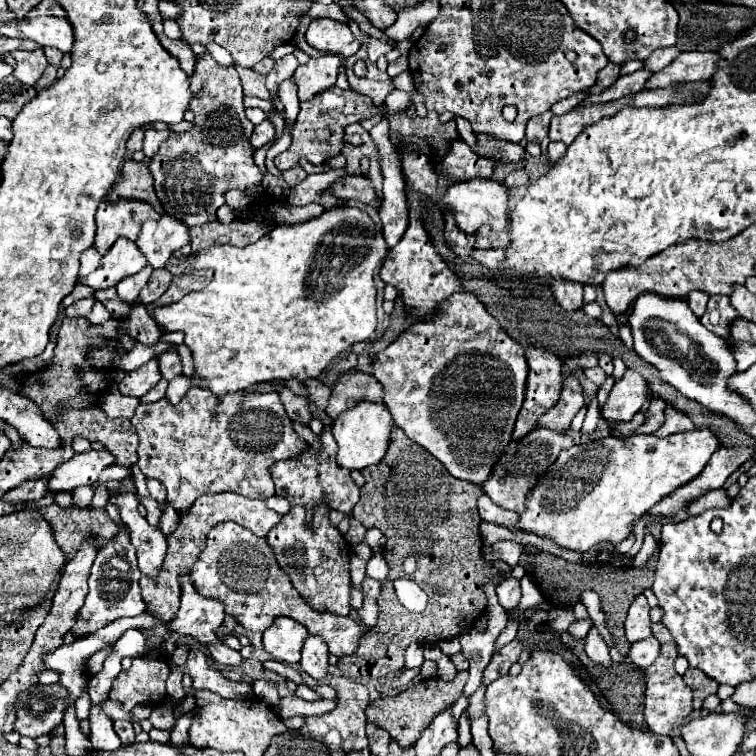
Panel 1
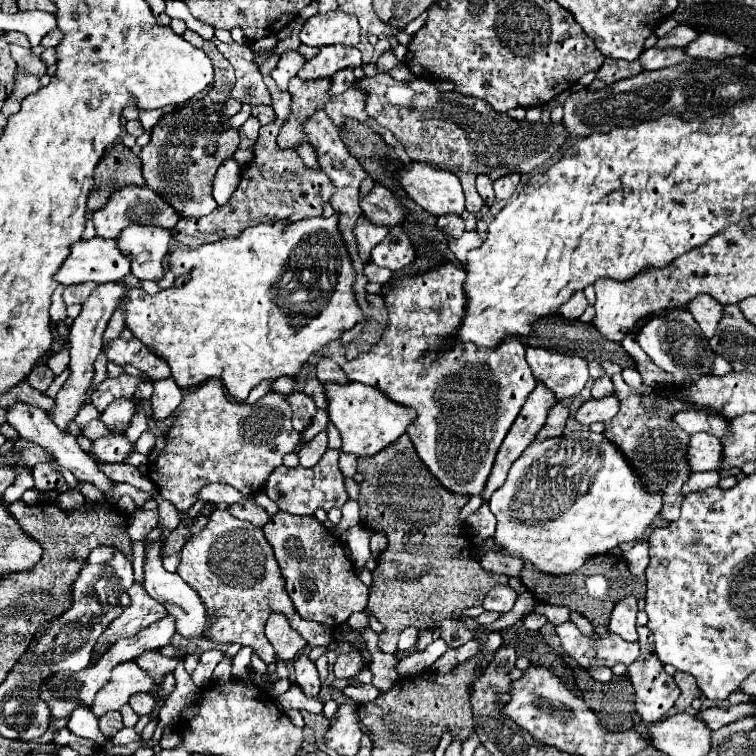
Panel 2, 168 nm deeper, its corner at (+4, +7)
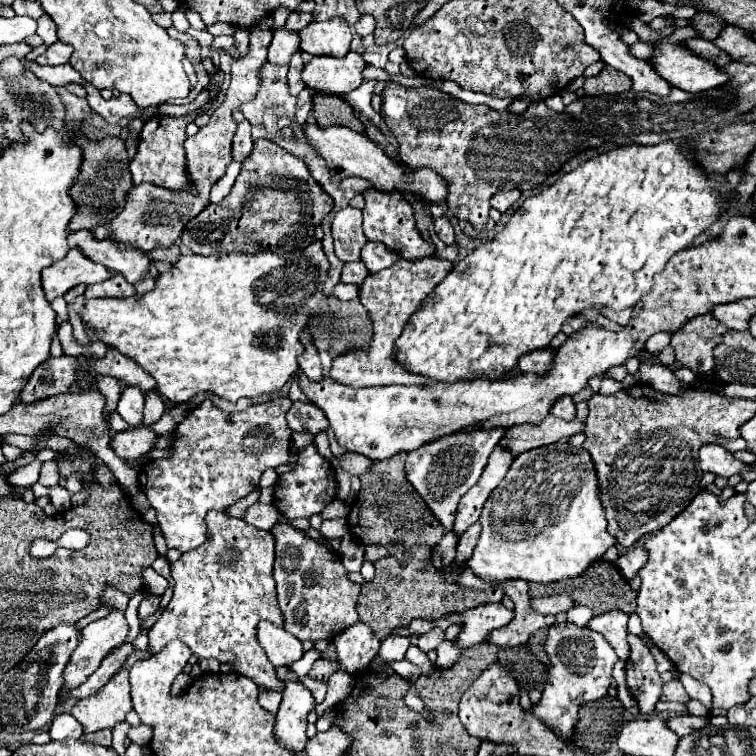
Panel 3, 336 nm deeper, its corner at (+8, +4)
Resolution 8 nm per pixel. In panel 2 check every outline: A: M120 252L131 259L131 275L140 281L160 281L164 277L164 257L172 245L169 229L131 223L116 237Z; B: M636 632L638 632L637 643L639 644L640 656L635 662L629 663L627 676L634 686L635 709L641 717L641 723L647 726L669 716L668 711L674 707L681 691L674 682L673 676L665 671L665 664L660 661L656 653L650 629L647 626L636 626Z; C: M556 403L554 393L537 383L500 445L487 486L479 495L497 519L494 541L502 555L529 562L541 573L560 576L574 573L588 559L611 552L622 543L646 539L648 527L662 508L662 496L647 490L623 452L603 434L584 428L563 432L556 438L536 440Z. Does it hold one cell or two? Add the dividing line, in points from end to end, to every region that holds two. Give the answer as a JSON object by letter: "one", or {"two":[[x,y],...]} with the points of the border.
{"A":"one","B":"one","C":{"two":[[535,441],[511,464],[505,480],[488,497],[487,503]]}}

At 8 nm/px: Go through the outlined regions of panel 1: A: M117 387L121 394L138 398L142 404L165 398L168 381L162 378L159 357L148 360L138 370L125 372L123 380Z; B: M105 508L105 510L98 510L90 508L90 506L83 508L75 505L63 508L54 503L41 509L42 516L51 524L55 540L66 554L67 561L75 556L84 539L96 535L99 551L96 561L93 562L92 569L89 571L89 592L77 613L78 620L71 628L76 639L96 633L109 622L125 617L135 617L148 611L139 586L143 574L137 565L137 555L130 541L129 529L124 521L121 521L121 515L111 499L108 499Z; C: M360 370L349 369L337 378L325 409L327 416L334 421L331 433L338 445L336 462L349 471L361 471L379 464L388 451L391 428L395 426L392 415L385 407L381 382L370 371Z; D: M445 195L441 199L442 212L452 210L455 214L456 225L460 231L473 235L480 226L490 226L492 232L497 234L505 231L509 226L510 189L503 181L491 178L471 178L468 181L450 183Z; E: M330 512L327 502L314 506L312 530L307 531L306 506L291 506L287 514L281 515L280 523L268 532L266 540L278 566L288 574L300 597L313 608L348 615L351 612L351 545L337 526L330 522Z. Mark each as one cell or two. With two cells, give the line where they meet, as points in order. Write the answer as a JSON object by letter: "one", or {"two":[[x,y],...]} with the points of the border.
{"A":{"two":[[162,378],[150,388],[138,398]]},"B":{"two":[[106,509],[109,518],[117,530],[99,548]]},"C":{"two":[[384,406],[381,403],[361,400],[342,411],[334,420]]},"D":"one","E":"one"}

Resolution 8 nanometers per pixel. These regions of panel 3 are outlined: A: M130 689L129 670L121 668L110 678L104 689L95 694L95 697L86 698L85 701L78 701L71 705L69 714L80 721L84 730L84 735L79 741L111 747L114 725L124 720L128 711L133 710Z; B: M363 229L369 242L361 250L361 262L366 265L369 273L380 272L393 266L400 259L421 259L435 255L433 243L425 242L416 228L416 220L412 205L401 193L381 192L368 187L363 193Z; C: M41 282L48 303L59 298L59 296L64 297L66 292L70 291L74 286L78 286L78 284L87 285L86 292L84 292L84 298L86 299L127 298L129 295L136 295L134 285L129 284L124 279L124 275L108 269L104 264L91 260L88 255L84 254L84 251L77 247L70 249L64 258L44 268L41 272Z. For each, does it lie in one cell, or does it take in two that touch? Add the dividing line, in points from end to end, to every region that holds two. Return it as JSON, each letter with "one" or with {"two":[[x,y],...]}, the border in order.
{"A":{"two":[[112,729],[104,727],[84,733]]},"B":{"two":[[369,241],[377,240],[383,243],[390,249],[394,249],[401,258]]},"C":{"two":[[116,274],[103,281],[87,285]]}}

